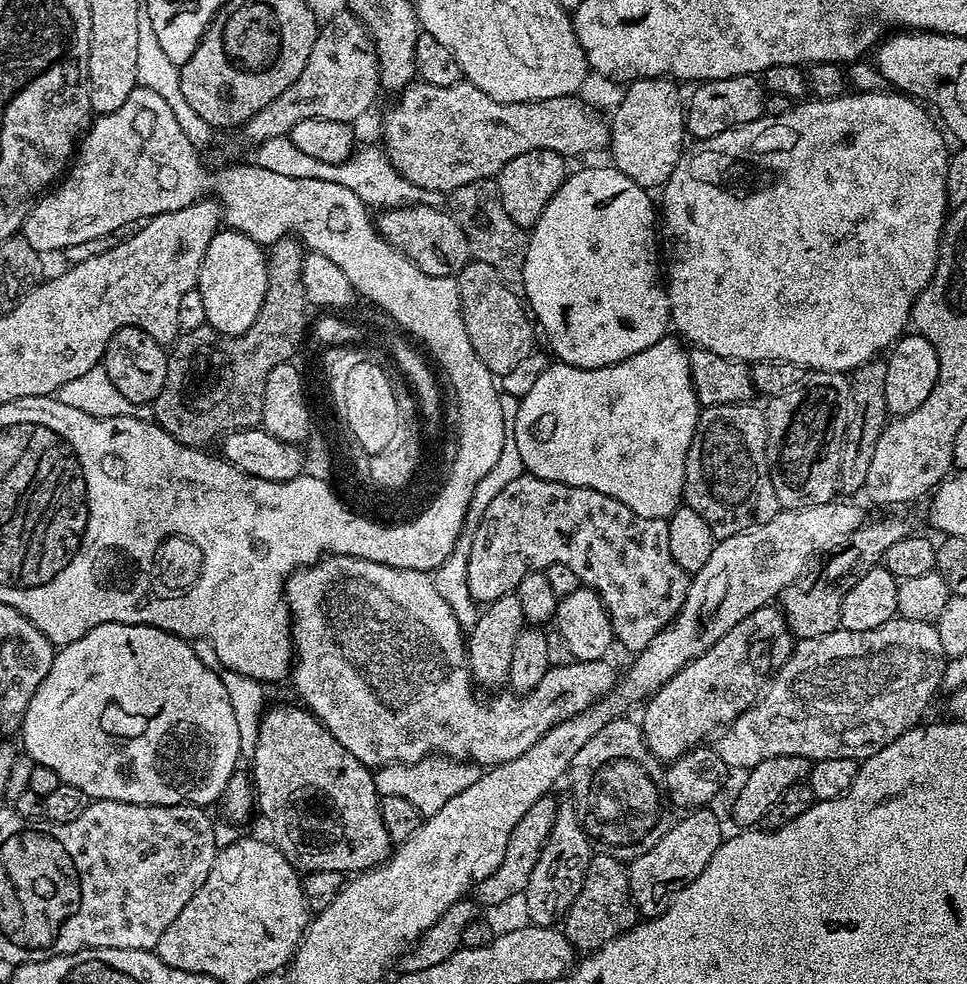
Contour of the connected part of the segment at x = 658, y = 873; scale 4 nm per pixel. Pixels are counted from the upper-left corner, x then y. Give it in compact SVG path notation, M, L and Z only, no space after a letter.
M705 806L681 815L684 817L677 819L672 829L662 834L662 838L658 838L658 842L654 842L646 854L634 858L627 865L630 894L641 917L651 918L664 913L672 899L690 882L694 882L694 878L706 870L706 862L714 858L722 843L722 835L720 836L720 820L712 810Z

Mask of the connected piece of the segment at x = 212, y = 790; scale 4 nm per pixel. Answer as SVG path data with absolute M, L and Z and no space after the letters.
M99 624L90 629L82 638L63 645L53 655L50 670L34 690L30 704L26 706L24 721L18 733L24 739L23 751L33 764L50 766L58 774L60 783L78 786L82 794L92 800L117 800L131 804L194 804L197 806L215 805L224 792L232 775L237 773L236 763L240 760L242 741L238 734L238 722L234 719L234 710L230 707L230 698L226 686L222 686L220 672L210 666L202 666L198 654L194 654L191 643L183 636L175 636L145 624Z

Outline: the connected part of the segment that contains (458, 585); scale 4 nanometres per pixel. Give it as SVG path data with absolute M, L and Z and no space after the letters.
M505 435L502 454L499 456L498 462L494 462L494 467L490 469L490 474L486 474L486 478L482 478L478 482L478 486L474 486L474 494L470 498L468 509L466 510L464 529L461 530L460 537L454 542L454 550L450 550L446 562L442 562L440 567L431 573L431 578L438 590L438 594L454 610L454 618L458 618L461 629L470 630L474 626L478 615L477 601L472 599L468 589L468 563L472 553L472 535L478 530L480 519L486 510L486 506L490 506L490 502L494 498L498 498L498 494L502 494L502 490L506 490L506 486L510 481L523 475L525 475L525 470L522 454L518 454L518 446L514 442L512 435Z

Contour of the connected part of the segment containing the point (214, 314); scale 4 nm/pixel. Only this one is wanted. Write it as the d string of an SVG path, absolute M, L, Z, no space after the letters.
M231 230L216 231L214 238L210 238L210 246L206 246L196 279L196 288L202 294L206 309L207 327L223 336L237 336L250 330L266 294L267 269L265 249L254 242L254 238L246 238L246 234Z

